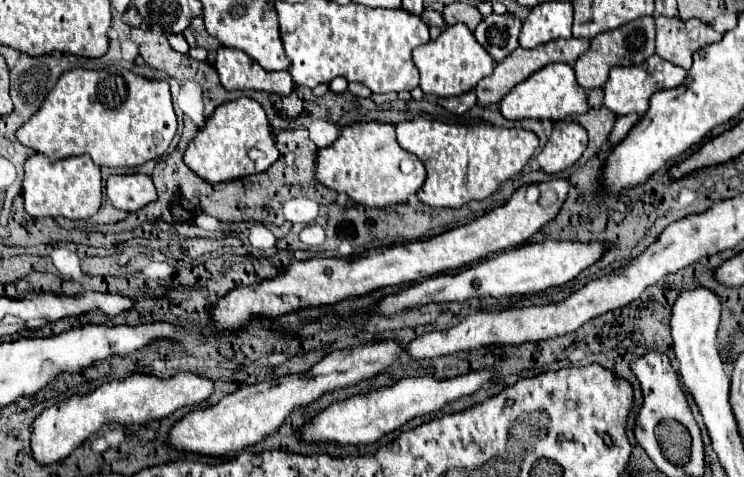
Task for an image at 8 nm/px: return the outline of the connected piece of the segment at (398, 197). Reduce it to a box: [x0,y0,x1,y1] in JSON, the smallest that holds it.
[315,122,425,208]

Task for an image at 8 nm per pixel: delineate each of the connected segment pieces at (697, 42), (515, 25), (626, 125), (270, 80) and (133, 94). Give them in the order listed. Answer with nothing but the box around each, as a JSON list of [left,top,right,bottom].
[[655,16,723,70],[473,14,521,62],[609,114,639,146],[215,46,295,96],[15,66,177,166]]

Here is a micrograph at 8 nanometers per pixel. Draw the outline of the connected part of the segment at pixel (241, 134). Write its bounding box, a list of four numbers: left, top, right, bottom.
[185,98,279,182]

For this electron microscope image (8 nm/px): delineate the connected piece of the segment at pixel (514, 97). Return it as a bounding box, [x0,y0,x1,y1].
[499,64,587,120]

